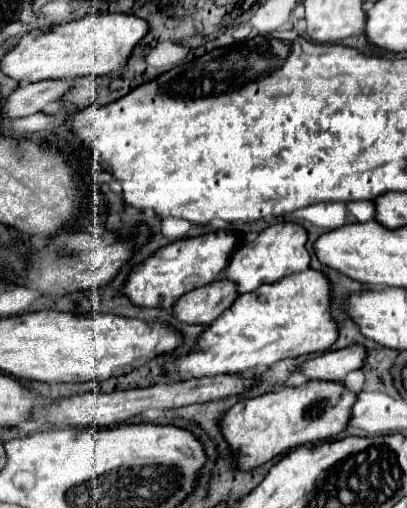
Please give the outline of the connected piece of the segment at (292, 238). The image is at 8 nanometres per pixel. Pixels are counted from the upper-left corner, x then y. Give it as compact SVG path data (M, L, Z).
M276 223L272 227L266 227L252 243L240 245L226 271L220 275L220 279L228 279L236 283L238 295L254 293L264 283L276 283L286 275L294 275L300 271L306 271L310 265L310 253L306 251L306 231L304 227L296 223Z

